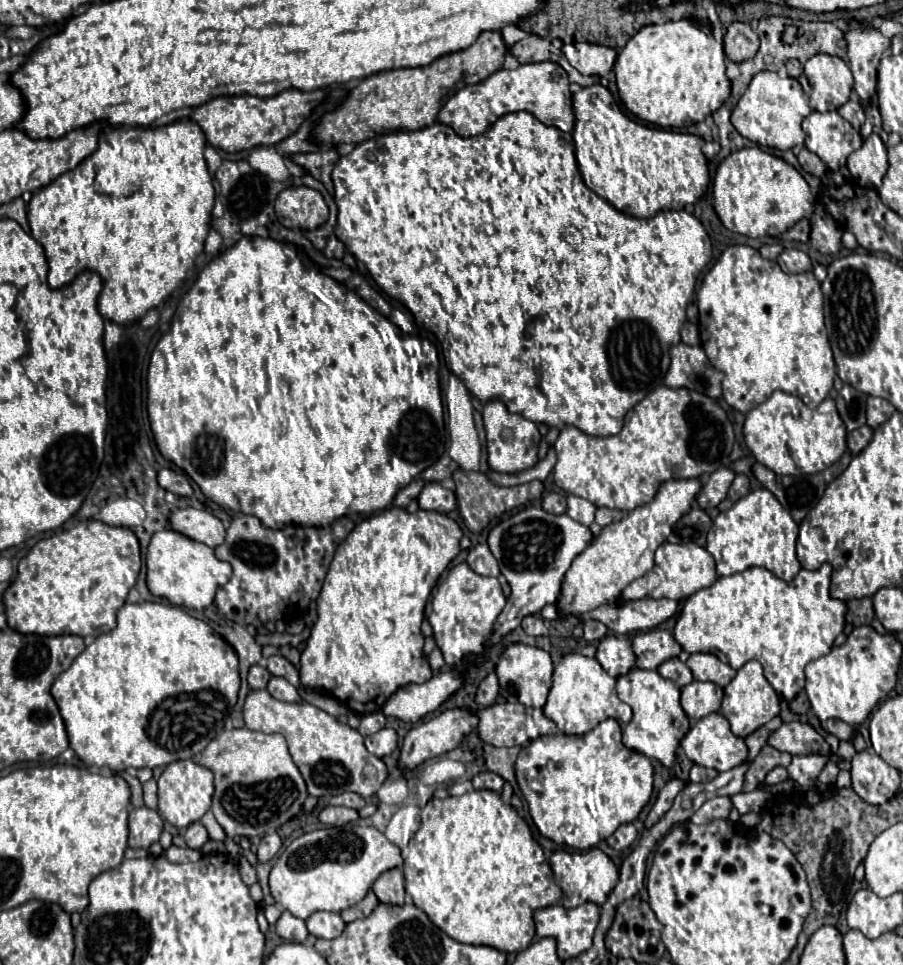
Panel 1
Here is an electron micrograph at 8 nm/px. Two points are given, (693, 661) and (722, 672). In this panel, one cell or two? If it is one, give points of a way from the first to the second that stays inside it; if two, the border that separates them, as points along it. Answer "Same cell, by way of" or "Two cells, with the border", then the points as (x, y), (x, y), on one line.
Same cell, by way of (709, 667), (720, 674)

